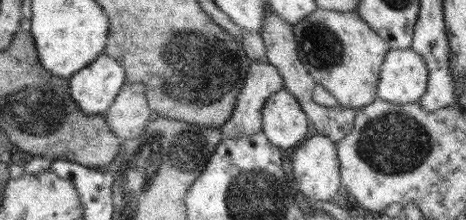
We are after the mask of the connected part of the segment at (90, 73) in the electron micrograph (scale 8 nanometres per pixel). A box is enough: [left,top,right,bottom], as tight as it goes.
[70,55,128,115]

